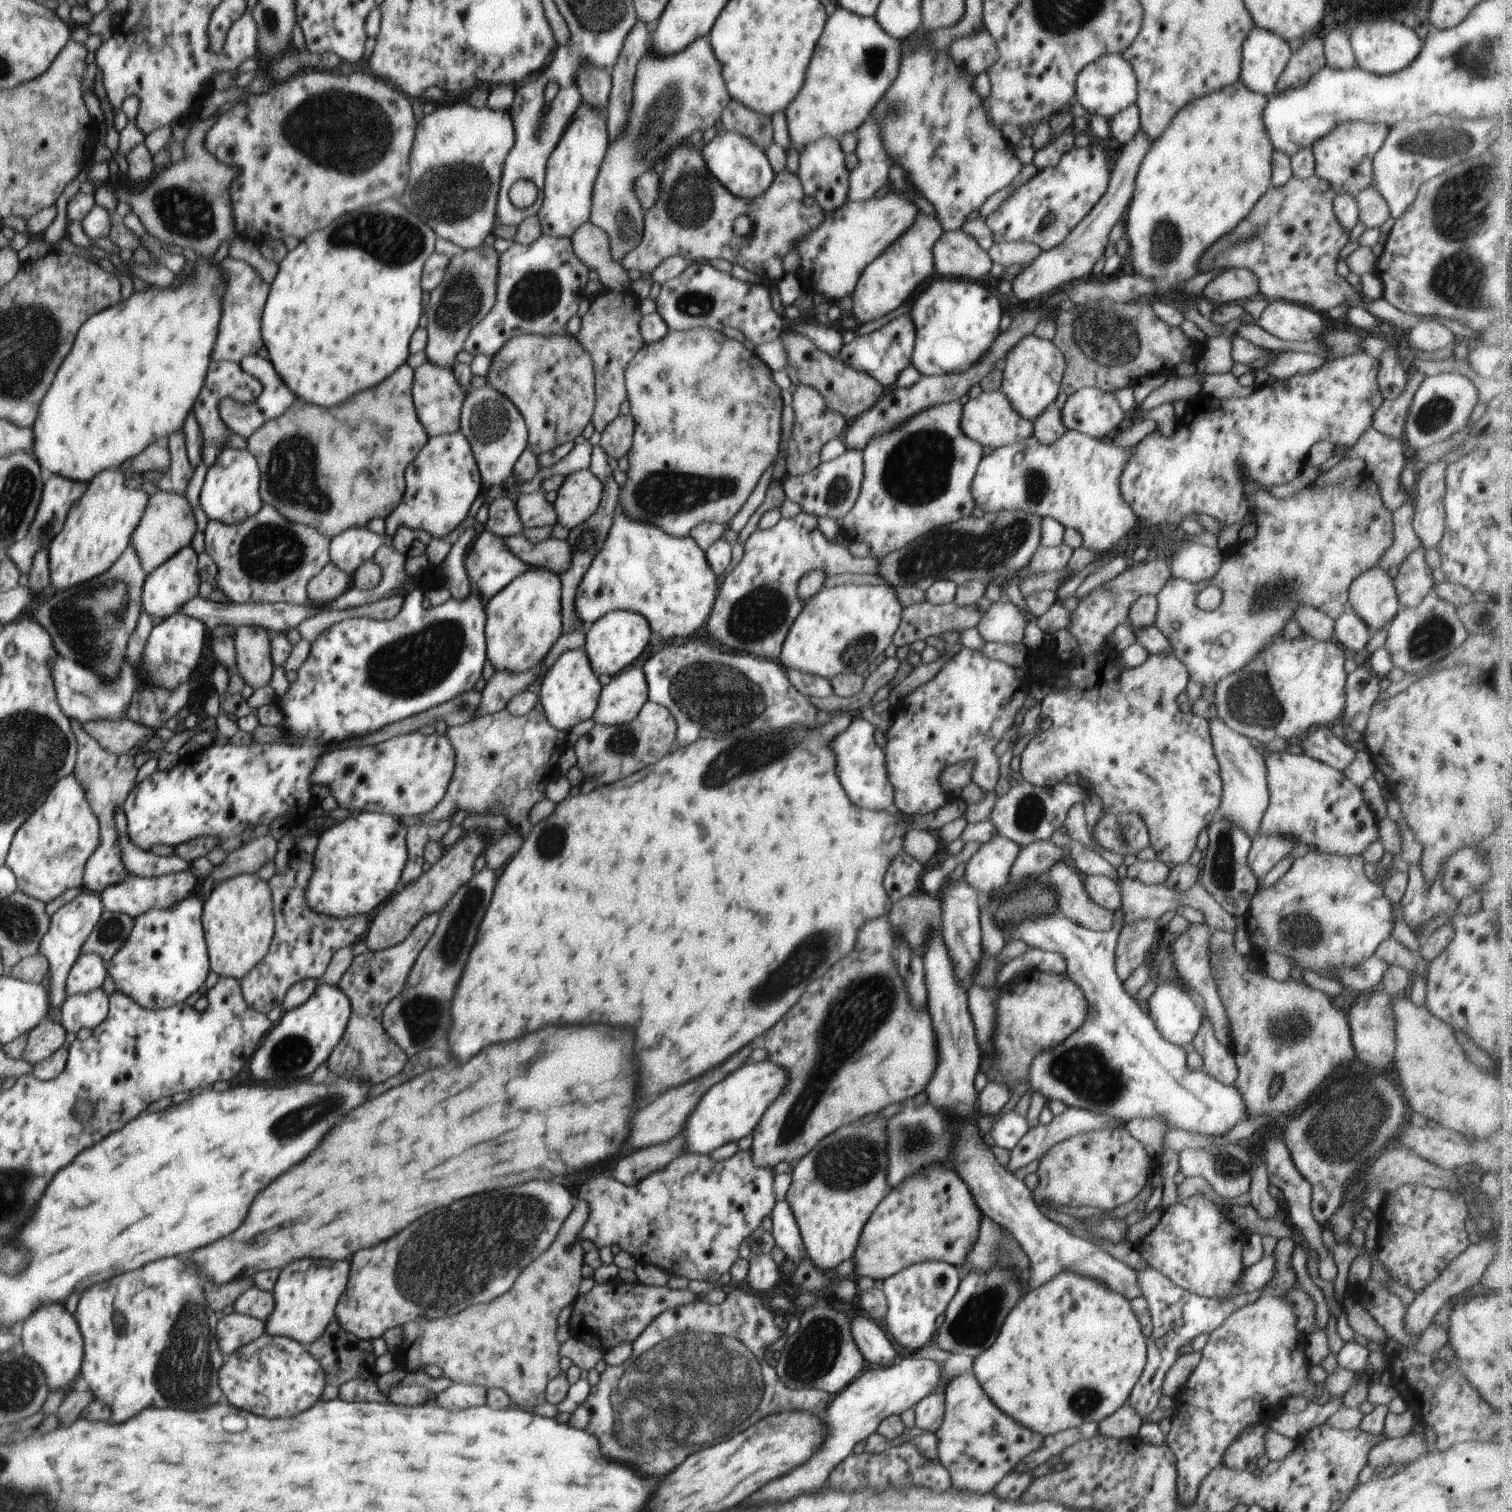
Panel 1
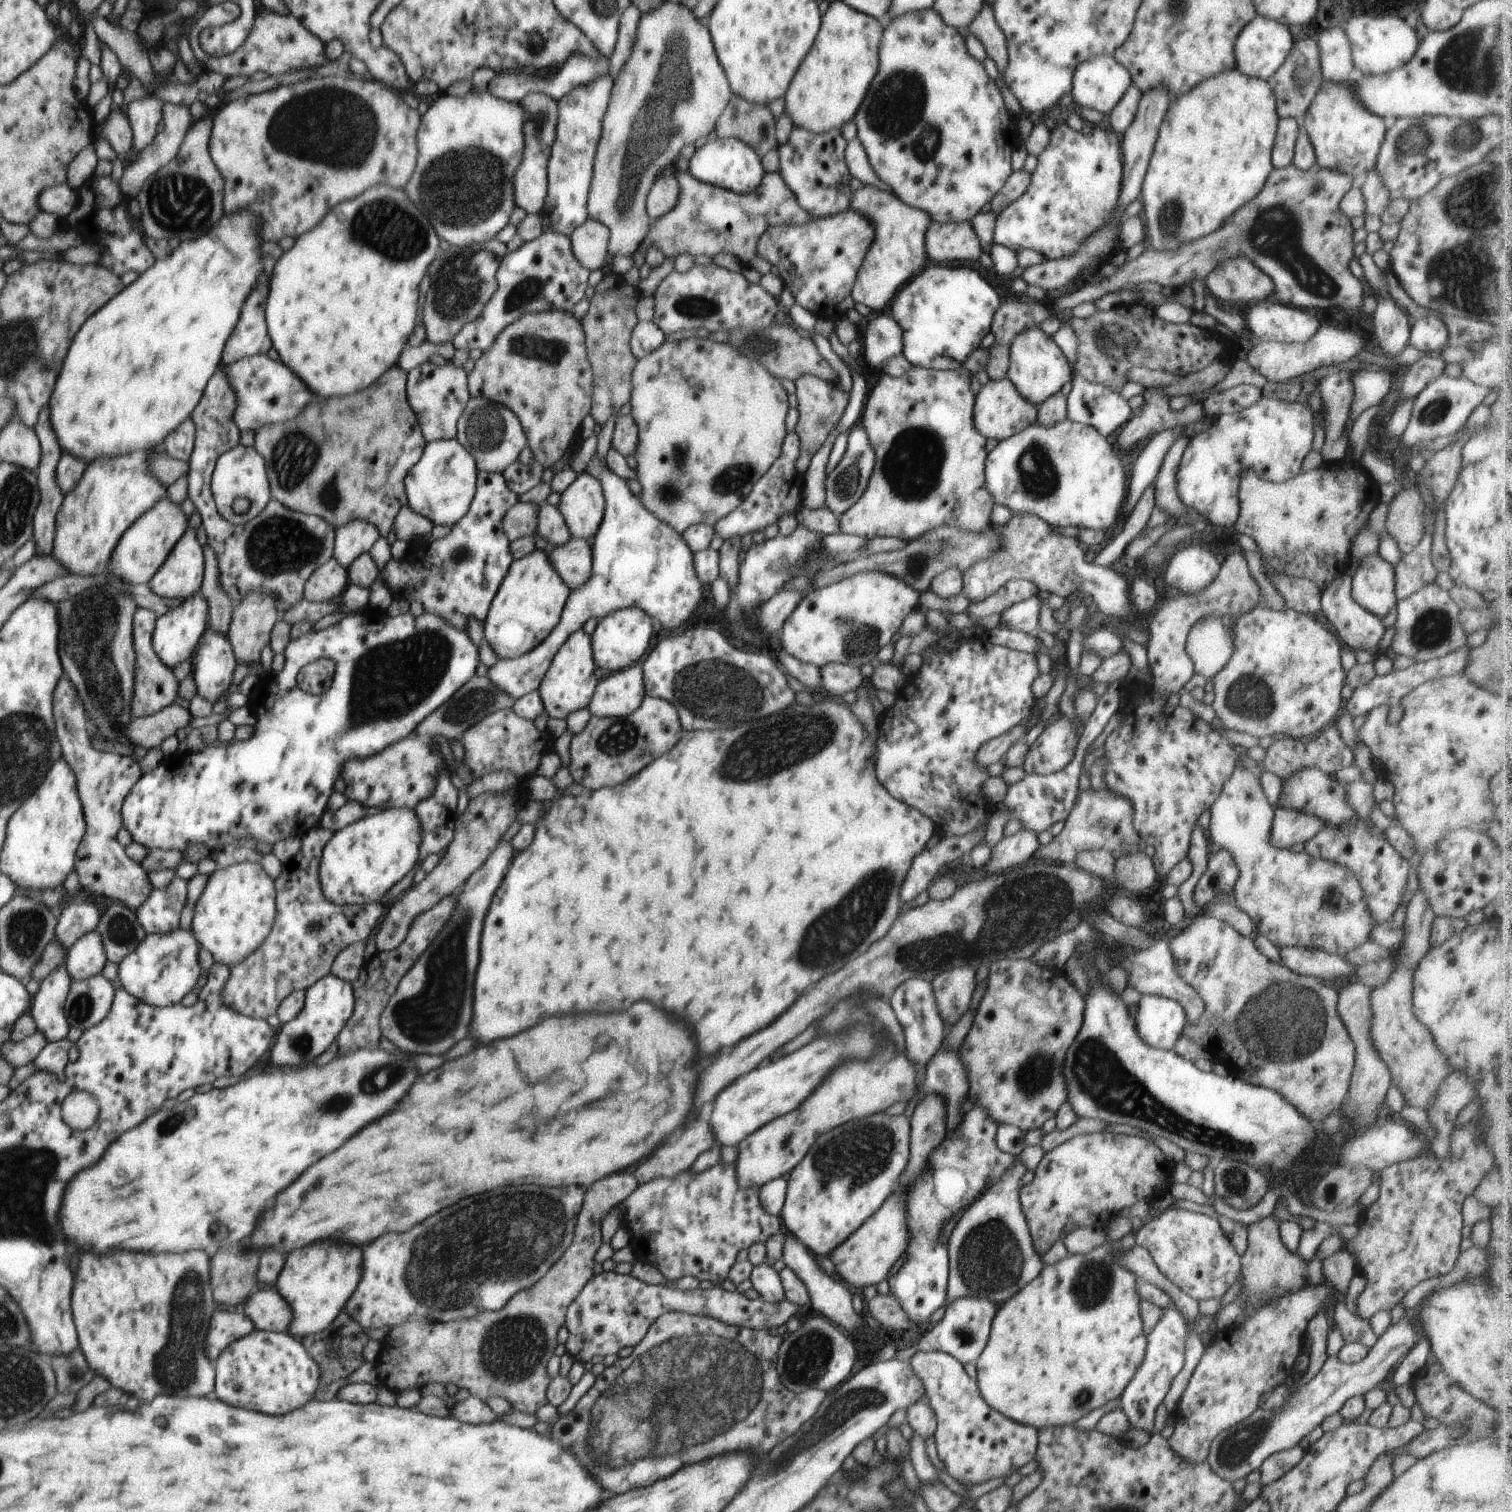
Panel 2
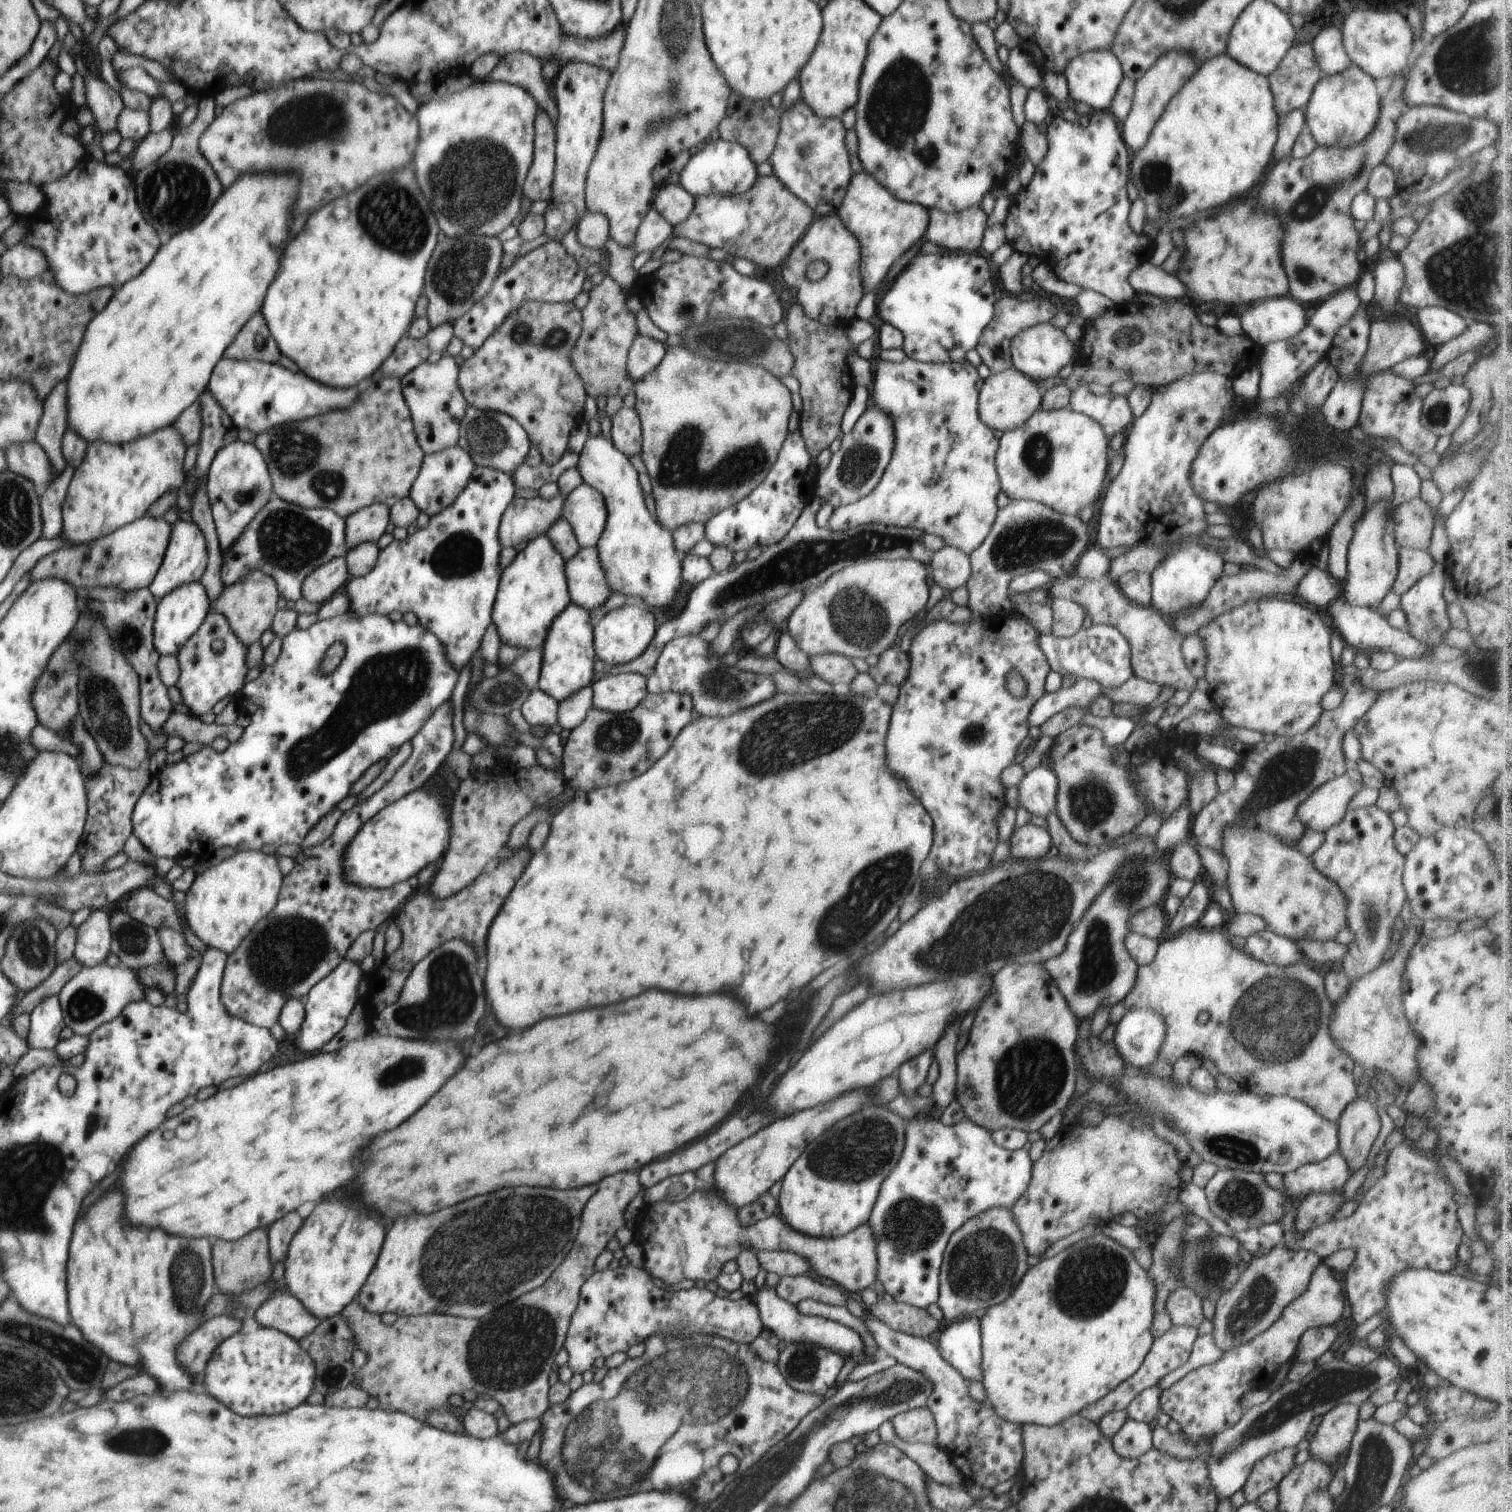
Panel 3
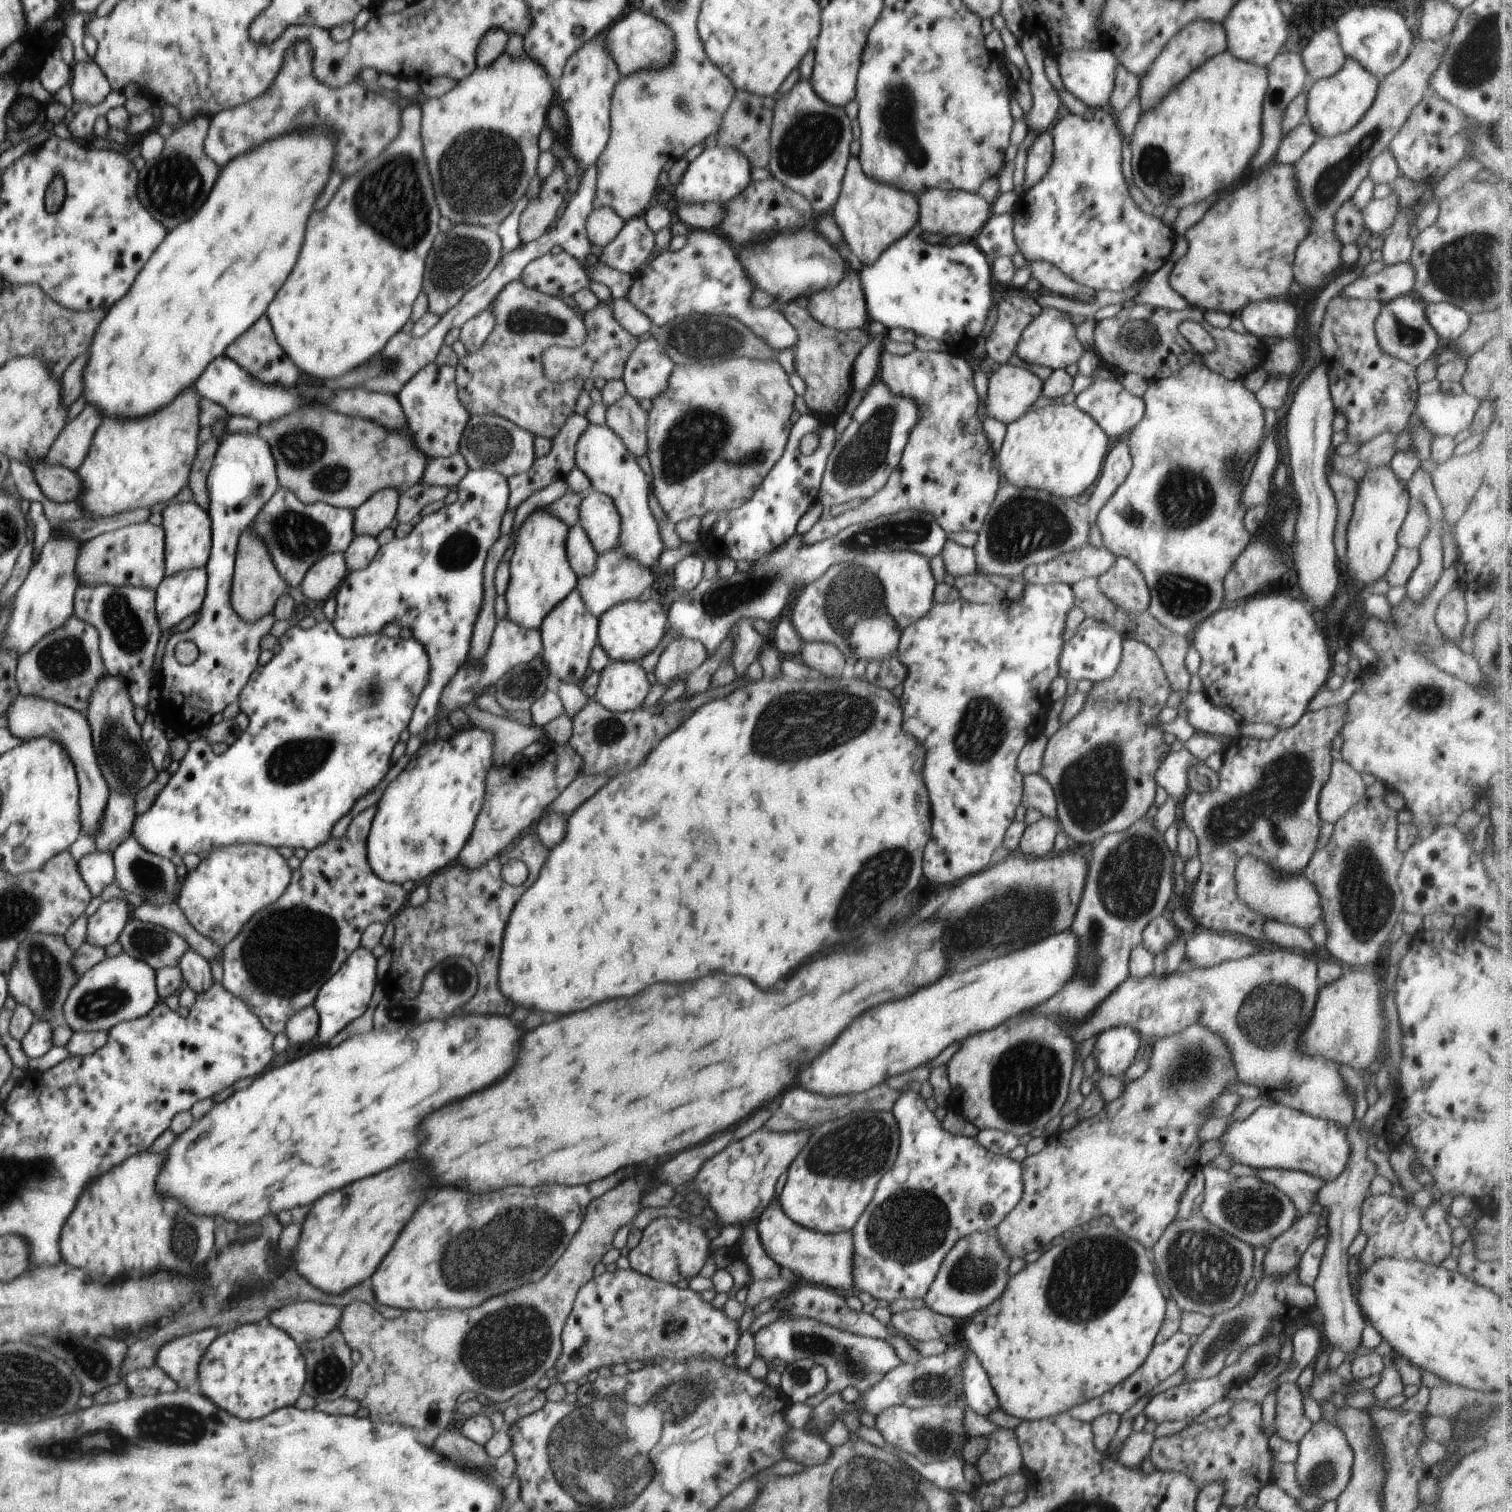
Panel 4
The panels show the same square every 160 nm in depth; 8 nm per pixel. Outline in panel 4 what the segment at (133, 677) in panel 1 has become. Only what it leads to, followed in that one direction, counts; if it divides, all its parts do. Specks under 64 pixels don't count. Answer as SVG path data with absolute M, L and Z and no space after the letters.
M196 567L187 571L177 572L175 575L167 576L155 590L158 593L156 599L156 612L159 624L164 630L174 631L174 626L188 618L190 614L198 612L203 606L203 600L207 594L207 583L209 582L207 568Z

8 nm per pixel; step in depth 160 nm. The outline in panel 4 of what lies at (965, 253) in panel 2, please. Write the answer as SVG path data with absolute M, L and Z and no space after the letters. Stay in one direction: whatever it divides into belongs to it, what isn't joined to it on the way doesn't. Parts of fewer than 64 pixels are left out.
M937 188L926 189L917 197L919 204L918 228L930 234L942 233L945 238L956 235L963 236L964 240L971 240L978 234L986 221L991 217L991 208L977 192L963 190L943 191Z

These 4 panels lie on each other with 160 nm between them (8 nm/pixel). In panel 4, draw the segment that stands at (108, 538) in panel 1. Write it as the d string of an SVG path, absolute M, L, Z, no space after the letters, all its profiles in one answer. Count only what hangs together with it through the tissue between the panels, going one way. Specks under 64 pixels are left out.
M194 386L186 387L167 406L143 417L106 417L95 432L88 454L76 471L84 482L82 506L94 516L110 516L123 510L146 508L171 502L187 486L198 446L201 396Z

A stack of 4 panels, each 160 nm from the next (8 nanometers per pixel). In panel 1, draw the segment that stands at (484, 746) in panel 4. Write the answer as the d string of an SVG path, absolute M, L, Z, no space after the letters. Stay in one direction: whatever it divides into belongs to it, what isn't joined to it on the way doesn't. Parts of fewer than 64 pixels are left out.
M363 811L319 834L313 858L313 875L305 892L305 899L312 910L338 918L351 917L369 913L398 891L401 874L408 860L407 828L399 818L386 812Z

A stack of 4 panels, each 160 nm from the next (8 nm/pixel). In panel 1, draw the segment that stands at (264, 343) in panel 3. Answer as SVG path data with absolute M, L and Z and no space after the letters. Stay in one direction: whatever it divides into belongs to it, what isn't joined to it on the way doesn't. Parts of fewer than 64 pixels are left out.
M220 258L220 264L227 278L227 289L223 296L222 316L219 324L216 344L211 354L212 361L230 361L240 363L248 355L256 355L262 348L263 310L269 295L270 282L266 280L264 270L257 272L252 264L233 258Z

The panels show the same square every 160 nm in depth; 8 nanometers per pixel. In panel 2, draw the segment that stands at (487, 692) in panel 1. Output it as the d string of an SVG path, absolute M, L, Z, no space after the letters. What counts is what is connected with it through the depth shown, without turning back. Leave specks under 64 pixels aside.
M595 454L588 464L585 464L584 473L588 473L600 481L605 498L602 522L590 541L593 552L591 577L584 586L570 592L557 627L536 648L519 657L499 658L488 669L489 679L504 693L513 696L515 700L529 692L539 690L540 683L550 668L553 656L560 650L560 645L576 629L583 627L584 623L592 616L601 619L618 609L638 607L647 612L650 618L656 618L664 628L672 630L672 628L680 628L692 616L702 598L703 584L697 579L698 575L693 565L693 552L684 537L654 516L642 504L641 499L630 491L628 481L616 475L600 455Z

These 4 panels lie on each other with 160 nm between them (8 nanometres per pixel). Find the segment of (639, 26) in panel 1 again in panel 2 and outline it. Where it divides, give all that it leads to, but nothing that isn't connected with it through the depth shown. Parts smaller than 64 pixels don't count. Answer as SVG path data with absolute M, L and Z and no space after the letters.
M632 2L624 12L621 12L617 43L613 53L607 58L607 68L613 80L631 53L641 13L641 10Z

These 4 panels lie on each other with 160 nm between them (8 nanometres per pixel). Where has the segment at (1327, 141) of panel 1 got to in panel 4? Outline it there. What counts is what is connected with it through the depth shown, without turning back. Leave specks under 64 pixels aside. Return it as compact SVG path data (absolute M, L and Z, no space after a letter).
M1348 57L1335 75L1318 79L1308 86L1306 121L1318 136L1336 137L1348 132L1369 111L1377 95L1379 80L1364 70L1359 62Z

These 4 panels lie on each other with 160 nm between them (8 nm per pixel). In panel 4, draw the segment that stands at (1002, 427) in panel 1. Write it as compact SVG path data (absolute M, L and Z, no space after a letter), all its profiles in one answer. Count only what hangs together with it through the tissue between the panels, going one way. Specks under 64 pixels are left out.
M1004 363L998 371L991 372L988 379L987 416L1006 425L1043 401L1044 379L1025 367Z

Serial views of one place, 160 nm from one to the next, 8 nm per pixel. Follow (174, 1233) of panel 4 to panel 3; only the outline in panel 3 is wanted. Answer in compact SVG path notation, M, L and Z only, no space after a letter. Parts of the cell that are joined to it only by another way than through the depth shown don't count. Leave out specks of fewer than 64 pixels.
M108 1190L76 1220L76 1232L72 1232L72 1260L68 1260L72 1320L82 1330L84 1338L110 1354L112 1361L138 1365L140 1373L151 1374L159 1382L160 1392L190 1391L194 1378L179 1364L175 1352L196 1324L202 1324L200 1312L212 1298L215 1274L212 1274L214 1258L210 1258L210 1242L206 1238L172 1236L160 1228L136 1228L126 1224L122 1216L124 1194Z

